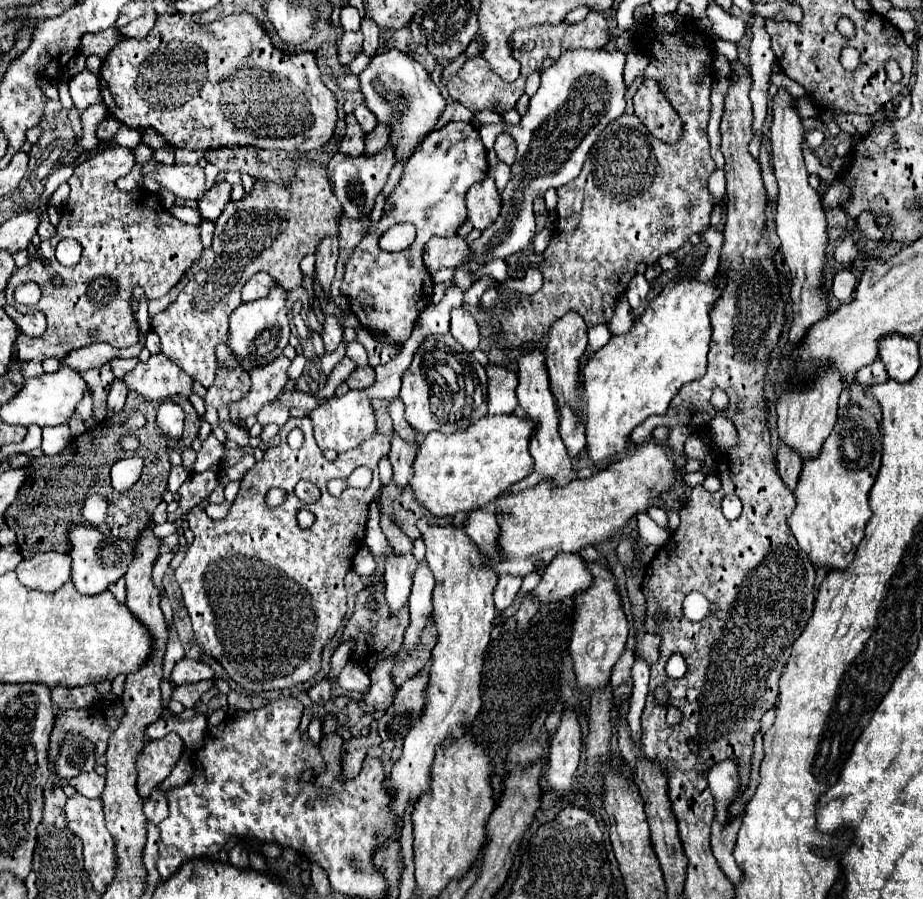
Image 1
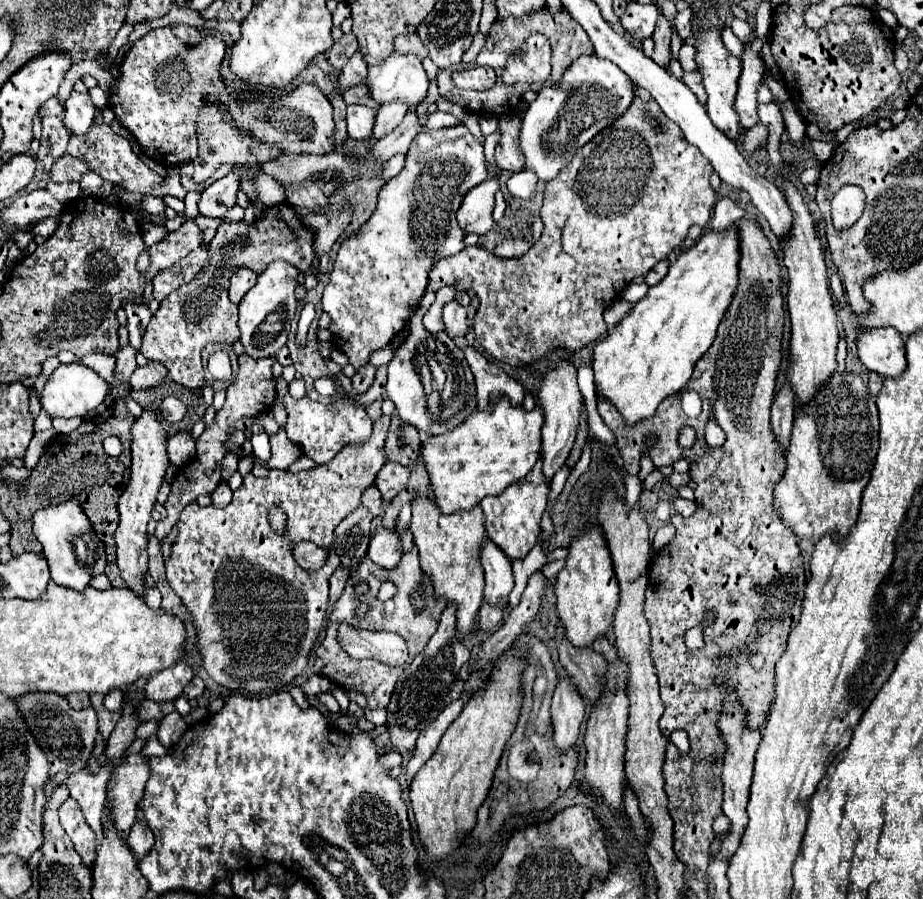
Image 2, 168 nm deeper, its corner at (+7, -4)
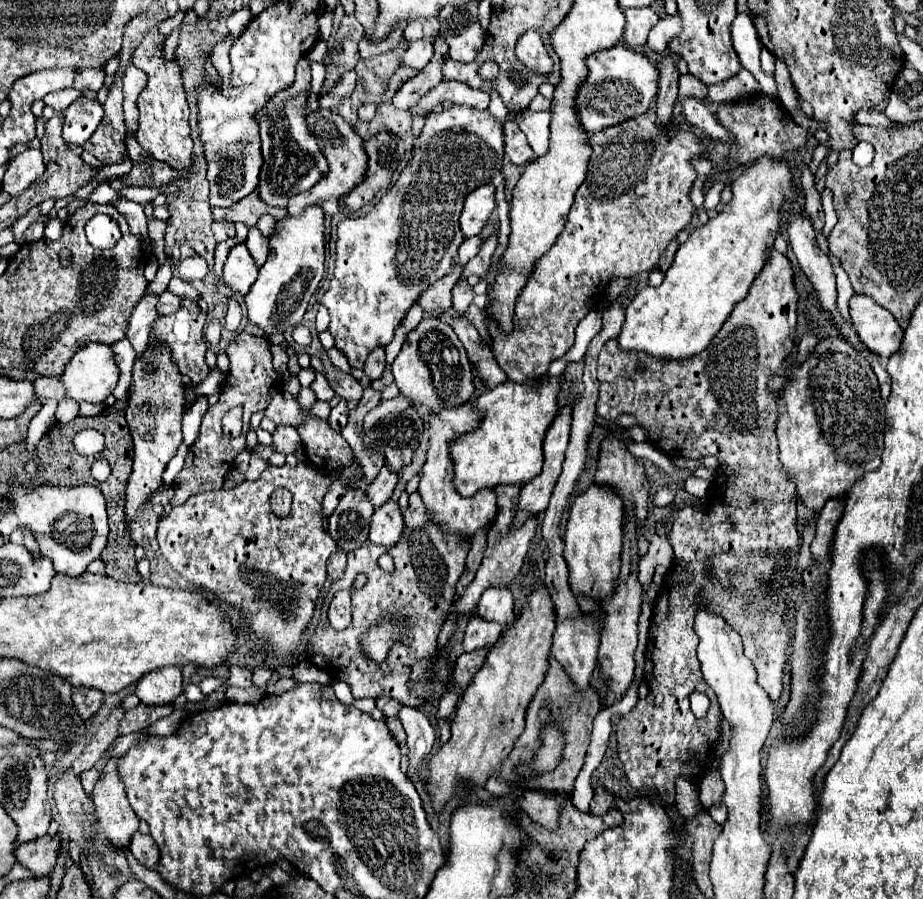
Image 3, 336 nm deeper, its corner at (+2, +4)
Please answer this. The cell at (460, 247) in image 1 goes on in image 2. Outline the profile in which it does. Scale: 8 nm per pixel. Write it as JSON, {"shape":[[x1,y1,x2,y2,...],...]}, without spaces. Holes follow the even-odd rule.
{"shape":[[635,97,633,103,629,105,629,109,609,127,605,127,601,133,597,133,583,149,577,151,577,157,573,157,573,161,553,179,547,183,545,187,545,199,543,199,543,209,541,209,541,219,545,223,545,229,543,229,543,235,537,243,531,245,531,249,523,255,523,257,515,257,515,259,501,259,497,255,491,255,489,251,485,251,483,247,465,247,463,251,459,251,457,255,451,255,451,257,445,257,445,259,437,259,429,271,429,285,427,289,441,289,443,285,455,285,455,287,471,287,481,305,477,309,477,315,475,315,475,321,473,321,473,331,475,331,475,337,479,341,479,345,489,353,493,355,495,359,503,361,503,363,509,363,513,367,521,367,521,365,527,365,527,363,533,363,535,359,543,357,547,351,553,351,553,349,567,349,567,351,579,351,581,347,585,347,587,343,599,339,605,331,607,331,607,323,603,321,603,311,611,305,613,301,613,295,619,297,621,291,633,281,633,277,639,277,639,275,647,275,659,261,667,259,667,255,677,249,683,241,685,241,685,235,687,235,687,229,691,225,699,225,699,227,705,227,711,219,711,211,713,211,713,205,715,205,715,191,711,189,709,185,709,175,713,173,713,167,709,165,709,161,705,161,705,157,701,155,701,151,691,145,685,135,681,133,681,129,663,117,659,105,647,105,641,97],[645,109,649,113,653,113,653,117,659,119,661,123,661,133,655,133,655,129,651,129,651,125,643,119,643,113]]}

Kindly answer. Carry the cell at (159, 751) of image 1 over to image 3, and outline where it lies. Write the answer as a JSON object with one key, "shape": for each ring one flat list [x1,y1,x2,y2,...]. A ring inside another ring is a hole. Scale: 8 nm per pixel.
{"shape":[[116,759,104,765,92,791,92,801,96,807,98,837,120,851,128,849,132,835,138,831,138,817,130,809,126,789,116,771]]}

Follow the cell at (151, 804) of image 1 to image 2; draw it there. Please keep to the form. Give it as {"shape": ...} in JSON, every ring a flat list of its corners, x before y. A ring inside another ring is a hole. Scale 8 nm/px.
{"shape":[[137,821,131,827,131,833,127,837,127,843,137,853,137,859,141,859,153,847,153,841,155,841,153,833,151,833,149,825,145,825,145,821]]}

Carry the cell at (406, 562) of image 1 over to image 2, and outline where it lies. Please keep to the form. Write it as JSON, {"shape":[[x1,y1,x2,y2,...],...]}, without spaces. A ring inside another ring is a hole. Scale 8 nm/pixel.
{"shape":[[379,527,373,539,369,541,367,557,383,569,395,569,401,561,401,555,403,555,403,549,397,533]]}

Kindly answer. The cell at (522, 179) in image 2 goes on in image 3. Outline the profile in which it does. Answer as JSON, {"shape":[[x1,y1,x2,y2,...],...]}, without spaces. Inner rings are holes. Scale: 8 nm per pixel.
{"shape":[[524,109,522,113,516,115,516,123,528,137,528,143,534,149,536,157,544,155,548,151,548,137,550,137,550,111,534,113,530,109]]}

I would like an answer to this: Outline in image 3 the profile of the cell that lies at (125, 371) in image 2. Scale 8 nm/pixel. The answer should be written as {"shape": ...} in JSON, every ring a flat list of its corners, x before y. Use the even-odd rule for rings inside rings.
{"shape":[[150,293,144,295,130,317,130,329,128,329,126,337,134,345,136,353,142,353,142,349,146,349,146,345,148,345,152,323,158,317,156,303,158,303,158,295,150,295]]}

